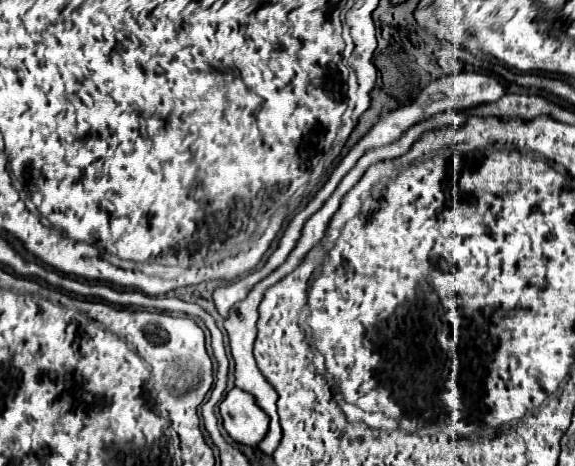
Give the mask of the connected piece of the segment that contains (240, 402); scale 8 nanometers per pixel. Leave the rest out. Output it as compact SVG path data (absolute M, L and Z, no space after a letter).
M239 387L231 389L223 399L221 415L229 437L247 447L257 447L269 427L267 413L255 403L249 393L241 391Z

